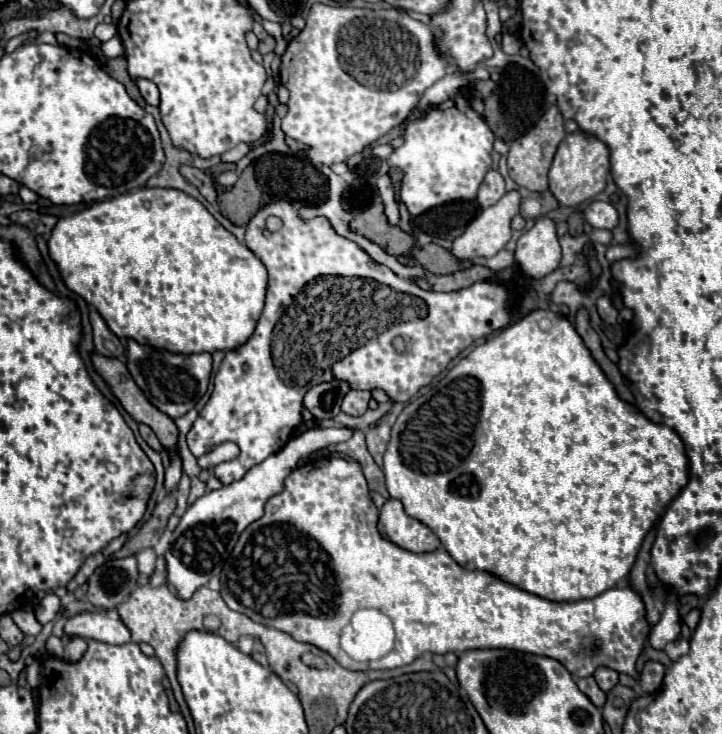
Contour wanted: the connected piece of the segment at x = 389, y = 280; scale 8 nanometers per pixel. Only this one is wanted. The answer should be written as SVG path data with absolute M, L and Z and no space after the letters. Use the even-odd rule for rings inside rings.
M271 199L251 217L245 227L245 245L269 271L265 309L257 321L259 325L253 339L239 347L239 351L229 351L225 355L215 377L215 389L187 435L189 449L195 457L201 457L225 441L239 445L241 453L237 459L213 469L215 477L223 485L245 477L253 465L277 453L293 437L295 429L301 425L301 401L309 387L339 379L347 381L351 389L383 389L391 401L407 403L461 351L473 345L473 341L507 327L513 319L509 303L511 291L505 285L497 281L477 281L471 287L451 293L425 291L395 275L385 265L373 261L355 241L337 235L327 217L303 221L295 207L285 199ZM269 215L283 221L283 227L277 233L269 233L265 227L265 219ZM395 337L403 337L407 341L407 349L403 353L395 351Z

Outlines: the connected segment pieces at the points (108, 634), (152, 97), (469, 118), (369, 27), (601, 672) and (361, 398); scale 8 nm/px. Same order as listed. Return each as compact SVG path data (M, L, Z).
M81 613L65 621L63 625L65 637L83 637L83 639L95 639L101 643L113 643L121 645L131 639L129 629L121 619L109 619L105 613Z
M137 79L137 87L149 105L155 105L155 107L159 105L159 89L155 83L151 83L147 79Z
M465 93L431 107L427 115L417 121L411 119L405 127L405 143L389 157L389 165L405 173L399 195L411 217L447 201L475 199L485 179L485 169L491 165L493 139L489 125L469 107Z
M315 3L307 15L305 29L291 39L281 57L281 83L289 89L289 111L283 117L281 129L287 137L303 143L305 155L315 165L347 161L351 155L373 145L393 127L401 125L417 107L423 91L447 75L449 55L439 53L435 31L415 21L403 9L359 9L359 7L329 7Z
M599 667L595 673L593 673L597 685L603 689L603 691L609 691L617 681L619 681L619 673L613 671L613 669L607 669L607 667Z
M349 391L343 399L343 411L347 415L363 415L367 411L367 403L371 399L369 391Z

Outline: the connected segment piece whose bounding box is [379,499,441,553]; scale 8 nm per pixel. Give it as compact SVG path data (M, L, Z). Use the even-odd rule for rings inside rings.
M397 499L385 501L379 517L379 527L391 543L413 553L435 551L441 545L437 535L429 527L425 527L421 521L409 517L403 511L401 501Z

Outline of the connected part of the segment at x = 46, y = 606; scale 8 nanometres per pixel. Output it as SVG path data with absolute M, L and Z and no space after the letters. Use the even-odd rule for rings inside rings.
M47 593L47 595L43 597L39 609L35 611L37 621L39 621L41 625L49 623L51 619L55 619L55 615L59 613L59 609L61 609L61 601L59 601L59 597L57 597L55 593Z

